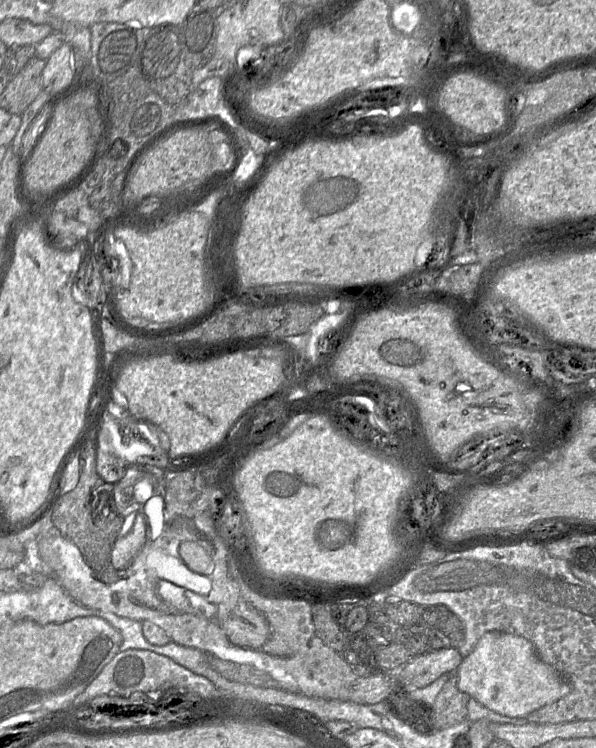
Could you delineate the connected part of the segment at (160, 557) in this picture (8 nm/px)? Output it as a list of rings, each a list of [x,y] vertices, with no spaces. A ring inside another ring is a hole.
[[[149,540],[134,559],[119,570],[120,578],[125,577],[126,572],[151,571],[161,579],[200,595],[208,595],[211,590],[208,576],[192,572],[181,560],[166,551],[150,548]]]

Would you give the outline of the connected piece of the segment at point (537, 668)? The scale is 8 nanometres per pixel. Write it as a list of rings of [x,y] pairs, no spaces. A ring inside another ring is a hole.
[[[486,632],[474,650],[457,668],[457,687],[486,708],[510,718],[527,717],[533,711],[551,704],[569,693],[567,682],[538,655],[534,644],[523,636],[505,632]]]

